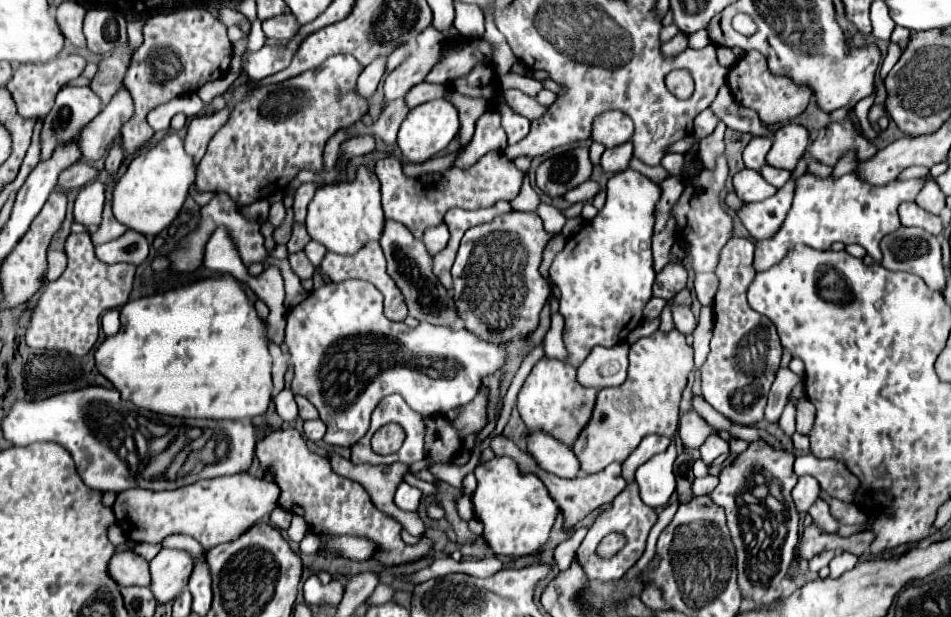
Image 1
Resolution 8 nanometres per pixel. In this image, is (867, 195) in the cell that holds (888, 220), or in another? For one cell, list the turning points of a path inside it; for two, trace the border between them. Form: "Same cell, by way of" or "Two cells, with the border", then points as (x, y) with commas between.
Same cell, by way of (883, 209)

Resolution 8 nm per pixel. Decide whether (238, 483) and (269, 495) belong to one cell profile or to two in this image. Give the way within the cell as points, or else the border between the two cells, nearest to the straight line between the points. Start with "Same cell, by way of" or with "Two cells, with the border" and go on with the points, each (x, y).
Same cell, by way of (250, 491)

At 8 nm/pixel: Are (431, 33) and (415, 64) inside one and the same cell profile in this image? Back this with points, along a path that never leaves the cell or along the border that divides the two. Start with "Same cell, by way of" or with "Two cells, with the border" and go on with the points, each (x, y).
Same cell, by way of (424, 49)

